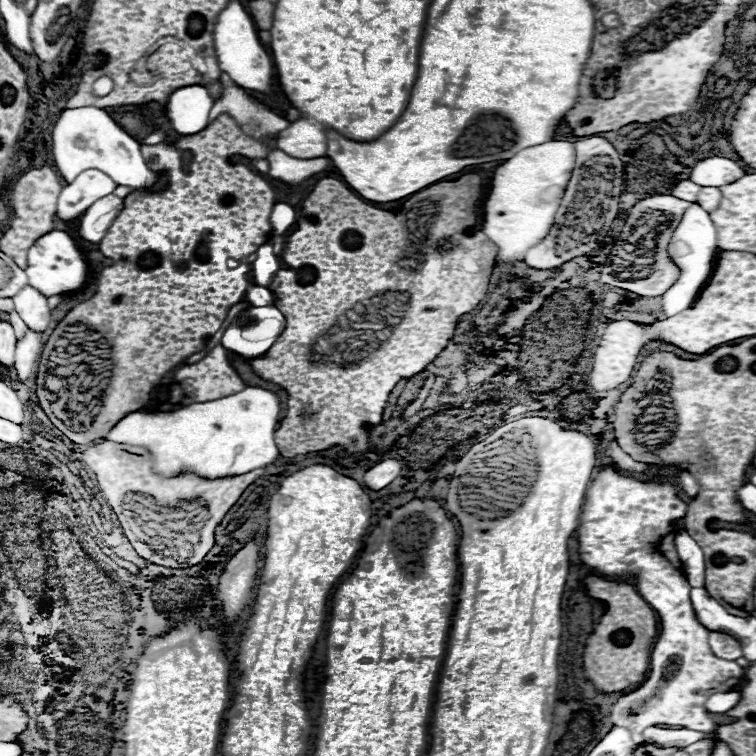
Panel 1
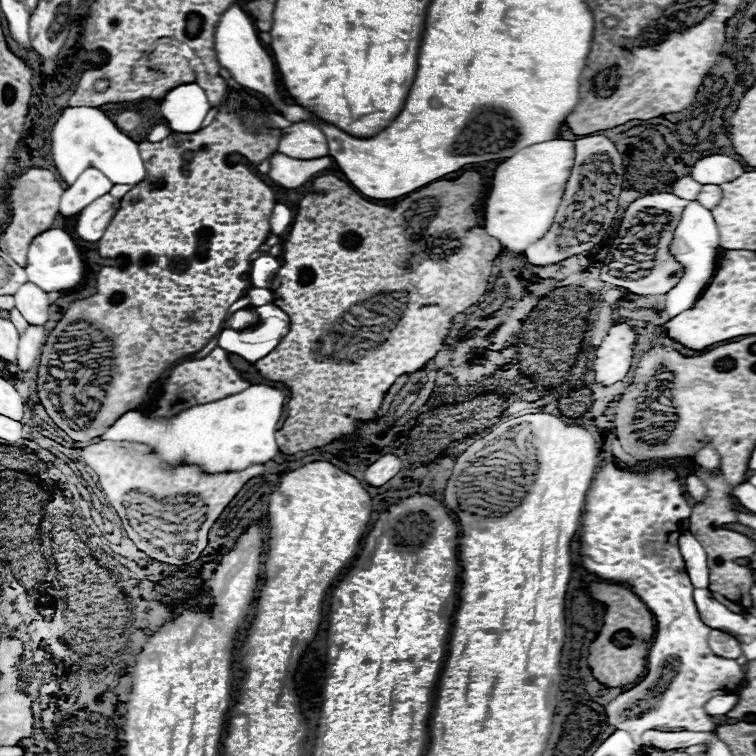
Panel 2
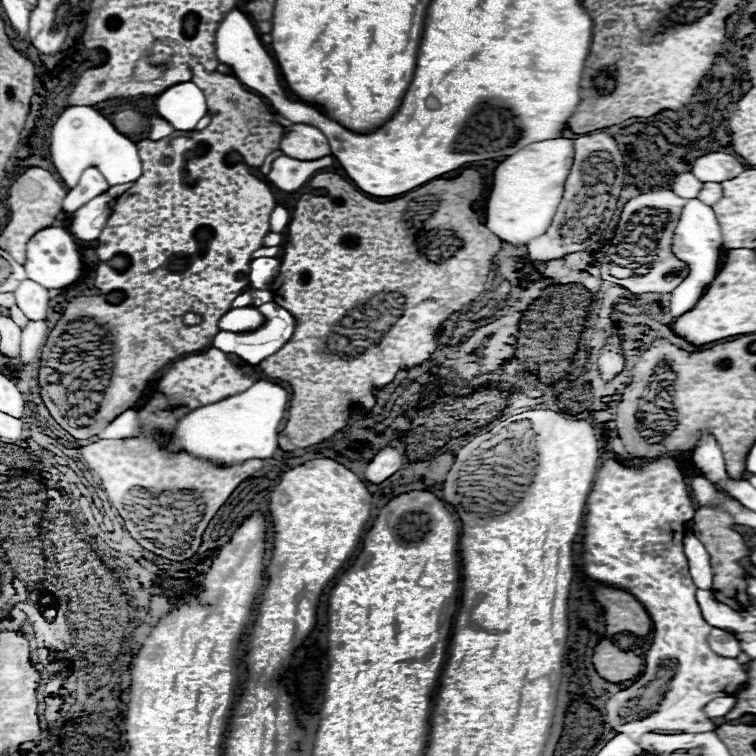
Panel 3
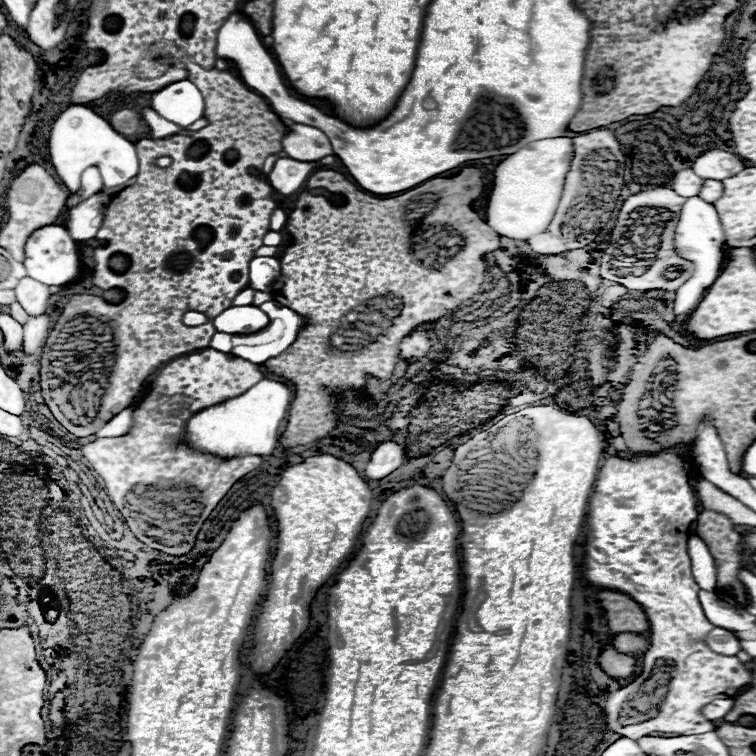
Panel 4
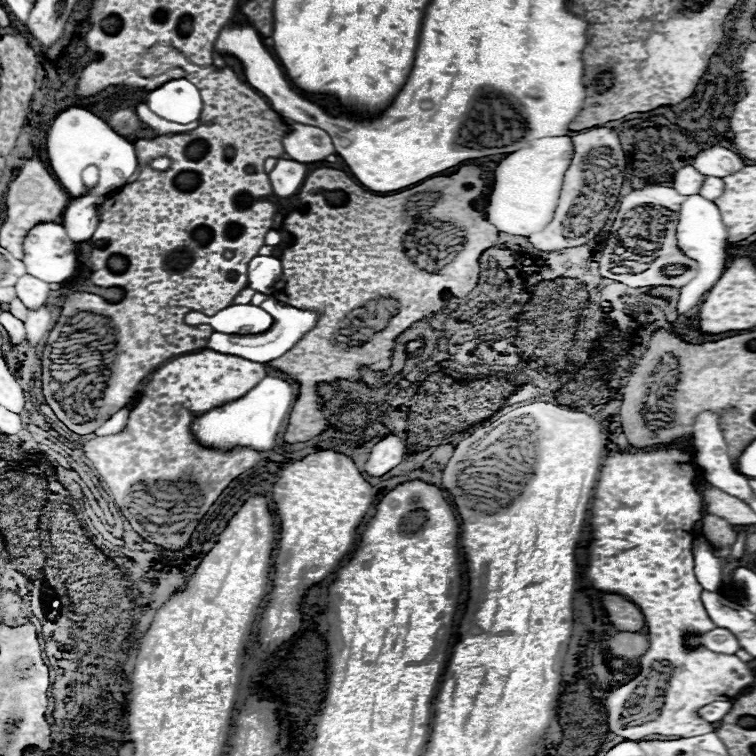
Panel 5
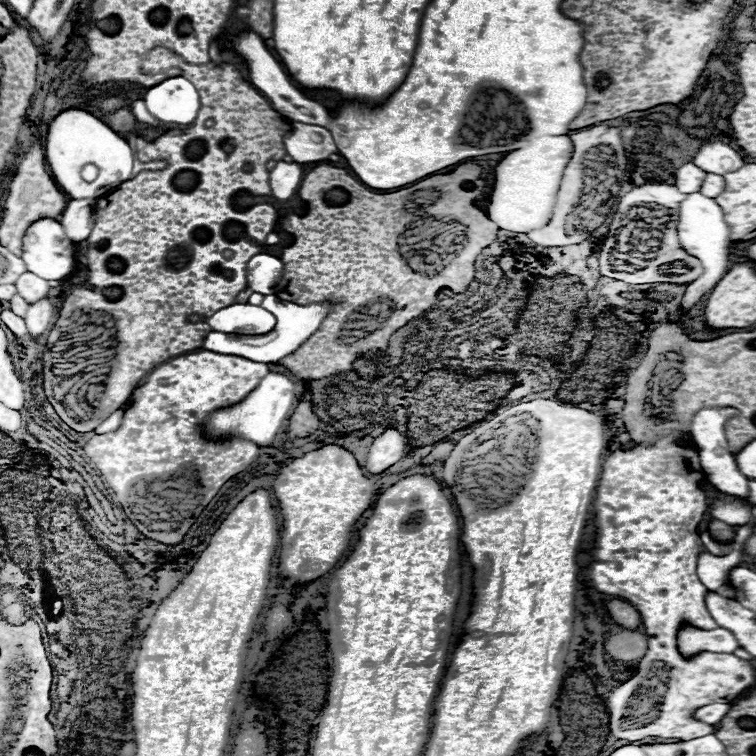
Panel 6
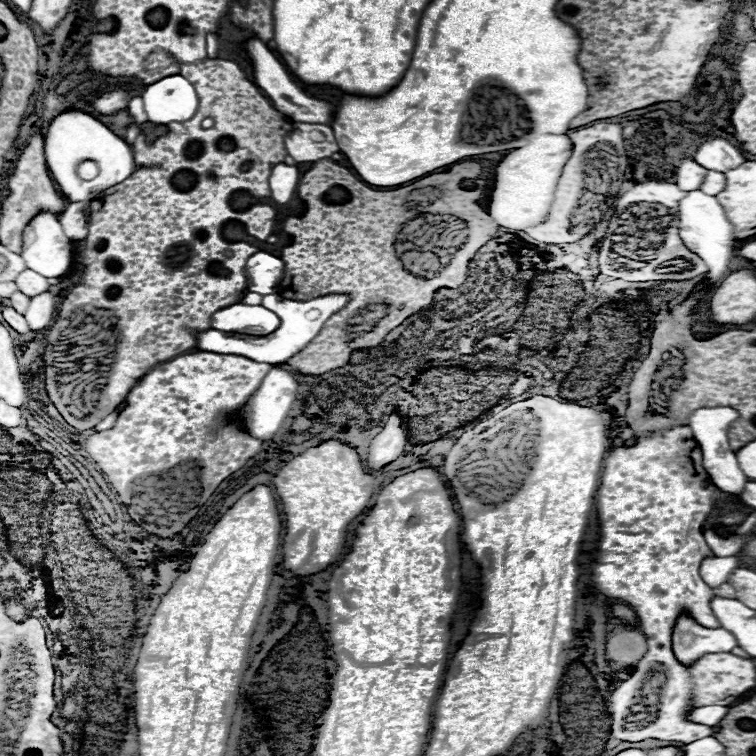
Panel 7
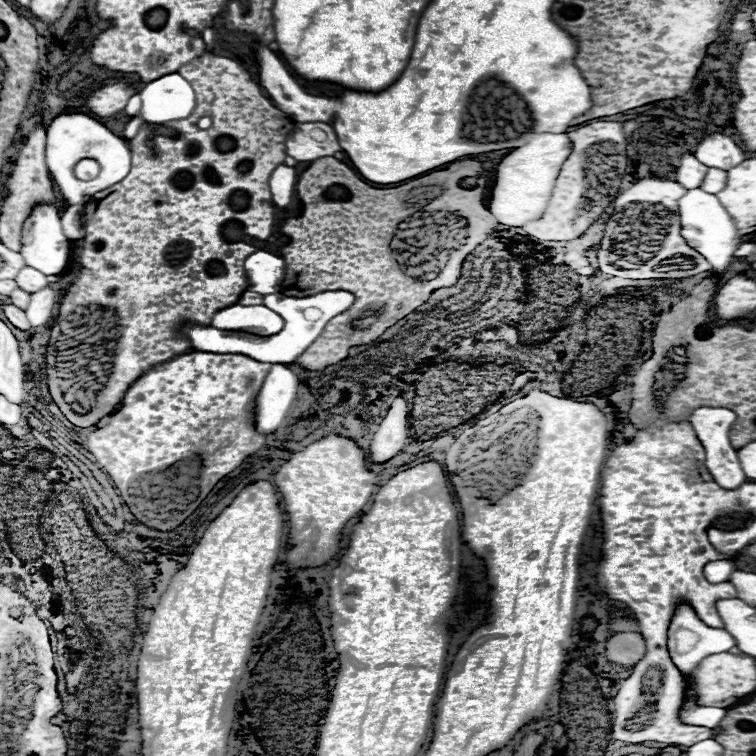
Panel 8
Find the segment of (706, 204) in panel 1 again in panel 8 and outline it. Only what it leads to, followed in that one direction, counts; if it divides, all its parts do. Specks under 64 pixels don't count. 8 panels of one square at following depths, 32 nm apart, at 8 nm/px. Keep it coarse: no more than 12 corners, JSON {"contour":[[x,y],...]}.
{"contour":[[710,168],[700,188],[718,194],[726,186],[726,172]]}

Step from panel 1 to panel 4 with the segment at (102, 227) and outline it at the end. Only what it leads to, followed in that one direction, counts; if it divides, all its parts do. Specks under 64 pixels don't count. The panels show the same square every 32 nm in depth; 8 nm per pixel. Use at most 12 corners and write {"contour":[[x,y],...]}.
{"contour":[[108,194],[66,212],[66,230],[78,242],[96,238]]}

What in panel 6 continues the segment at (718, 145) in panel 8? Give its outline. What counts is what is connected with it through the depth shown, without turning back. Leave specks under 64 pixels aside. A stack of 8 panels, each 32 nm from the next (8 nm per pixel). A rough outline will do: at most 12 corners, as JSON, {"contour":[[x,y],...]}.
{"contour":[[708,142],[694,164],[710,174],[728,174],[744,158],[724,142]]}

